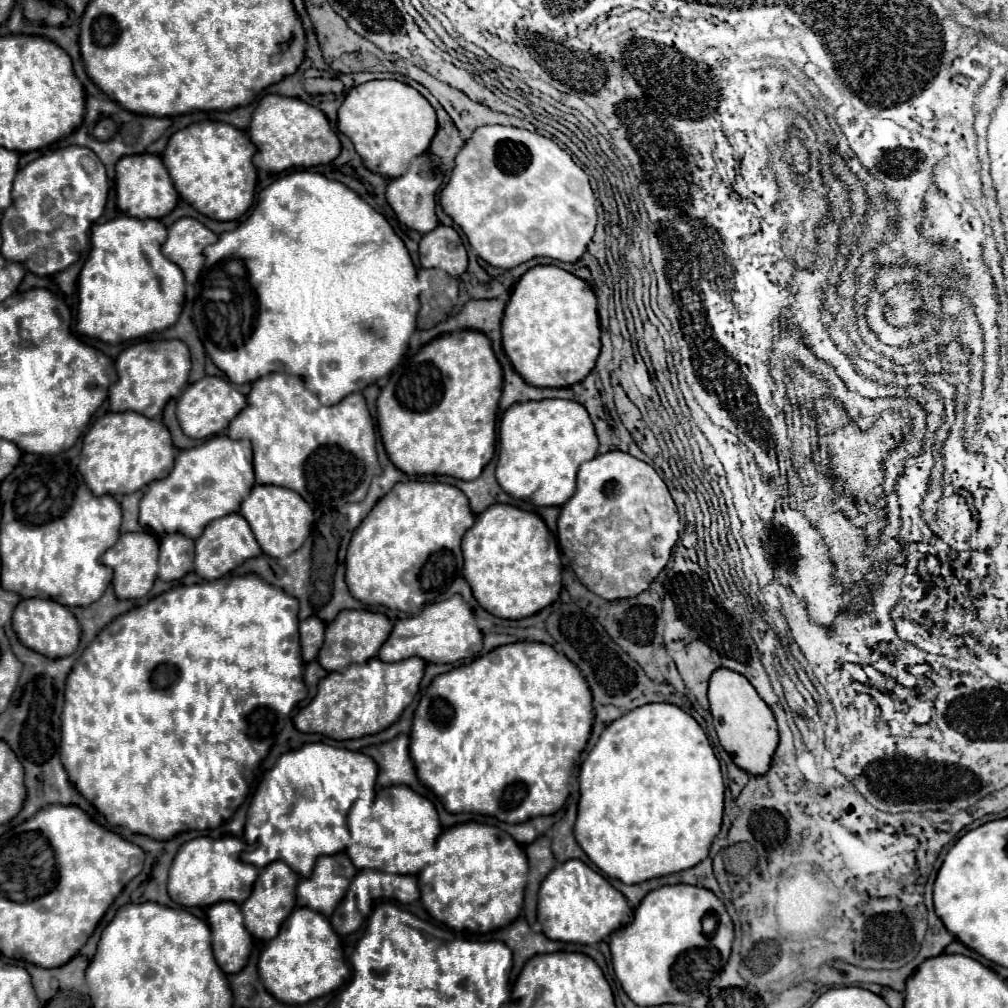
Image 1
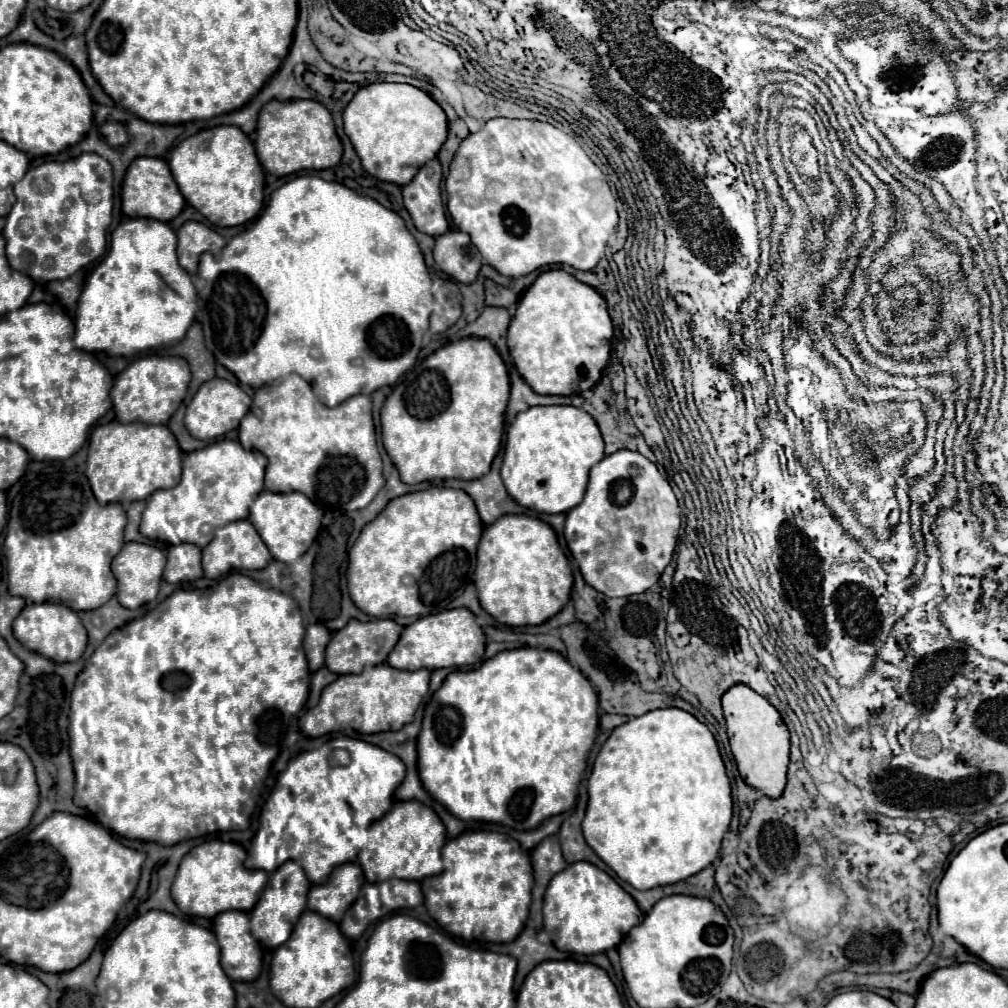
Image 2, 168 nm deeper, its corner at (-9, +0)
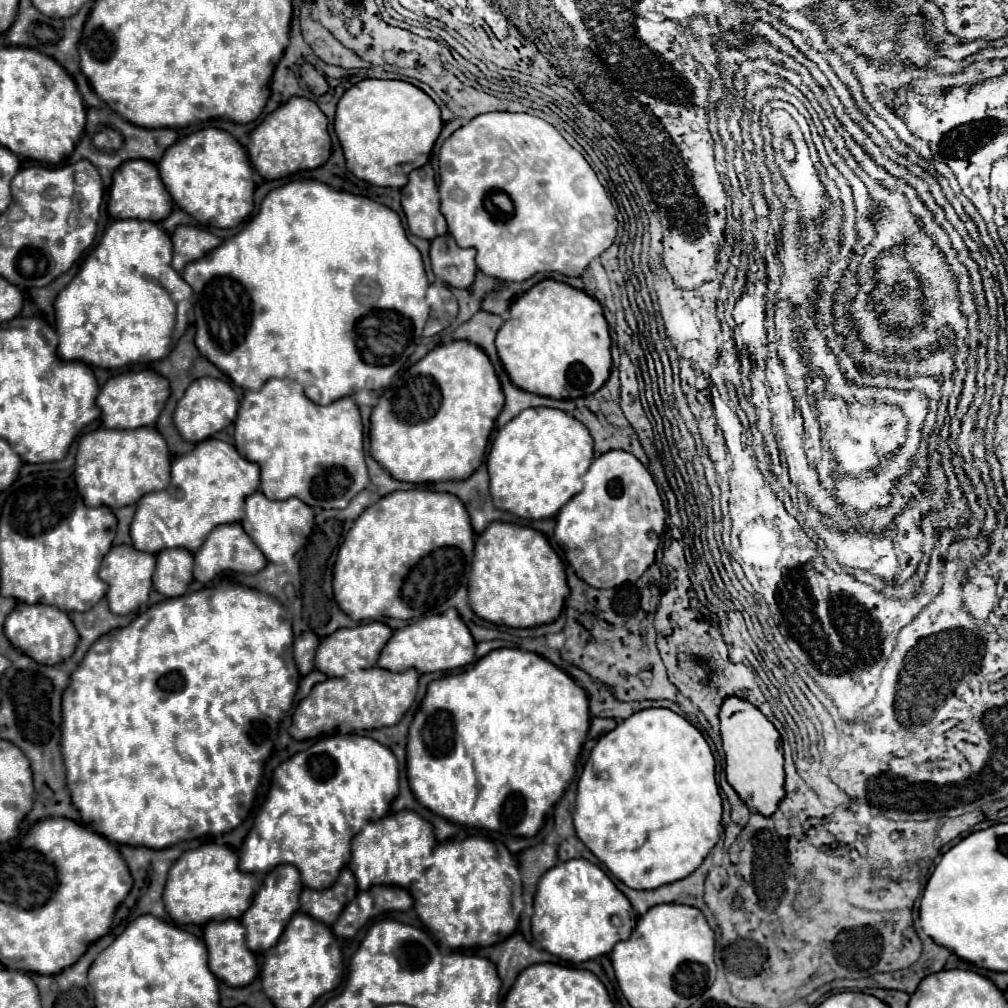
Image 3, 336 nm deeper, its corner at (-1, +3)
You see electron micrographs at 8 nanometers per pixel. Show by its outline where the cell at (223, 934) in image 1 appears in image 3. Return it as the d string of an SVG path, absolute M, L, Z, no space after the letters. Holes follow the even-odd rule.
M238 920L208 922L204 926L204 944L208 948L208 966L212 974L226 986L232 986L232 988L248 986L256 978L258 964L254 954L246 946L246 928Z

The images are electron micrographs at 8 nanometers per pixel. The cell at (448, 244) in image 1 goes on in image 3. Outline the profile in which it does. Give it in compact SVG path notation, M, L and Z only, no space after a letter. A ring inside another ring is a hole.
M450 234L438 236L430 246L430 260L436 278L452 288L468 288L476 276L476 248L460 248Z

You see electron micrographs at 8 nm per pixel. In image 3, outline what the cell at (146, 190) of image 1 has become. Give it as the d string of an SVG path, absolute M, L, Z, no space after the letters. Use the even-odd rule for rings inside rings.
M128 160L114 172L114 182L110 188L110 200L108 200L108 214L118 218L134 218L134 220L150 220L150 222L162 222L172 212L172 198L168 190L162 186L160 174L156 164L146 160Z

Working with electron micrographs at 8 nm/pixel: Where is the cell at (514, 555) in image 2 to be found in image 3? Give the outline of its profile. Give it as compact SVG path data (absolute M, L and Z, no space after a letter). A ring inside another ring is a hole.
M492 522L490 528L478 536L468 590L470 590L468 592L470 608L478 618L494 622L498 626L510 626L510 628L534 628L534 626L554 622L560 616L564 600L570 592L566 584L564 564L558 558L558 554L550 548L548 540L530 528L512 526L504 522Z

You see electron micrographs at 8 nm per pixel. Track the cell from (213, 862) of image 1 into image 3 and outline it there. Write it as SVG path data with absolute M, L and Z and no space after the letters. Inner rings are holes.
M204 844L196 850L184 852L174 866L170 868L166 890L164 890L164 904L170 918L178 924L198 924L204 926L210 920L224 922L226 918L240 920L242 914L252 904L252 898L260 882L254 874L246 874L238 870L238 854L228 846L218 844Z

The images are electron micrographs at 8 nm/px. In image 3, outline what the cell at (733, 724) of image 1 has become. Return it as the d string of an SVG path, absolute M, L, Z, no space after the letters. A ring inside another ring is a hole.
M726 698L720 708L720 732L726 756L726 780L740 800L762 816L772 816L784 798L782 740L774 724L750 702Z

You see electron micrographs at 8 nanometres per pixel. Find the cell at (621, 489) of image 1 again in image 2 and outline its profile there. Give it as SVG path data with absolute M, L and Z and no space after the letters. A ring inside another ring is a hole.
M634 451L606 455L590 469L590 481L580 505L568 511L564 537L572 557L578 561L584 581L608 597L628 597L648 591L670 565L682 515L678 499L670 483L660 475L658 467Z

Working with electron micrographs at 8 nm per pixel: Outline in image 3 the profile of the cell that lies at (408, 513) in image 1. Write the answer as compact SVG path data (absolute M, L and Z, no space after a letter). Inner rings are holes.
M430 490L392 492L366 508L346 534L334 564L334 600L338 608L356 622L380 620L382 616L410 620L412 608L426 614L452 598L458 586L466 584L472 566L472 550L474 530L470 526L470 516L458 498Z

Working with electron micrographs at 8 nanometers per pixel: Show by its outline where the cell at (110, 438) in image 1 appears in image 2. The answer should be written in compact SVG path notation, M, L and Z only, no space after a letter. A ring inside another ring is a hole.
M110 421L106 425L98 425L90 435L86 477L100 505L146 499L156 489L170 489L178 485L182 473L180 457L182 451L178 441L166 425Z

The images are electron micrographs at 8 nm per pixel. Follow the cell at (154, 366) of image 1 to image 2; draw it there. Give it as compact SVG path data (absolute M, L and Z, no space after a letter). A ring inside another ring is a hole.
M144 355L132 361L114 381L110 391L116 419L118 421L146 421L152 425L164 425L172 417L172 413L182 403L188 383L190 383L190 365L184 357L158 357Z

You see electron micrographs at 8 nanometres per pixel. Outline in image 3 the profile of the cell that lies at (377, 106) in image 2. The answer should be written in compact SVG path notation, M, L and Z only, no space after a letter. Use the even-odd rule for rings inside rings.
M362 80L348 88L338 100L336 136L342 144L348 170L384 188L404 188L408 174L422 168L442 130L440 108L418 86L402 80Z

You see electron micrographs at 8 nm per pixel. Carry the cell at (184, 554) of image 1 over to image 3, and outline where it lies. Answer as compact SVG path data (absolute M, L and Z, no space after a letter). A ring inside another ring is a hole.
M162 550L156 556L154 588L166 598L182 596L192 582L192 564L194 558L188 550Z

